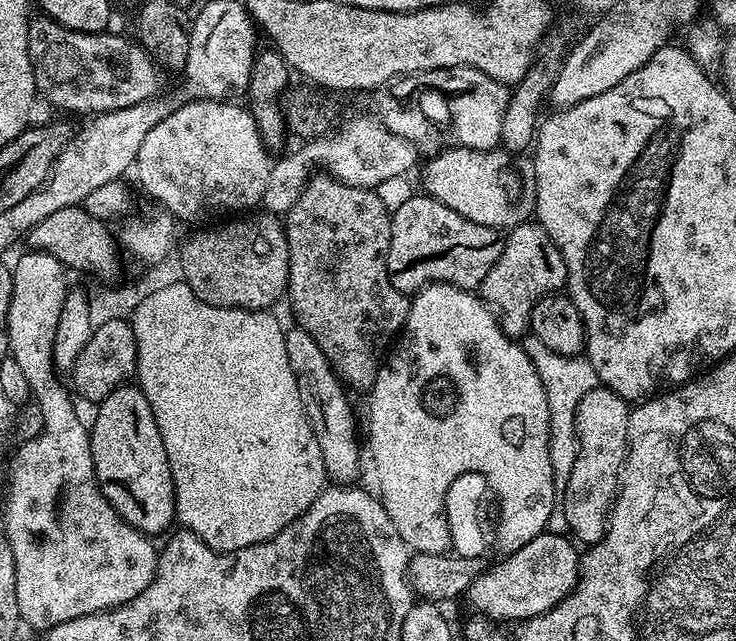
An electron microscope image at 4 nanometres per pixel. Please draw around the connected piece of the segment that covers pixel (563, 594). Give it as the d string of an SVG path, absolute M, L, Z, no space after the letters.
M545 530L520 548L509 551L505 560L498 561L493 568L485 567L474 578L466 593L466 601L476 611L473 613L493 622L523 622L546 614L546 610L558 606L575 590L580 578L581 553L576 552L577 545L567 535L559 536L552 531Z

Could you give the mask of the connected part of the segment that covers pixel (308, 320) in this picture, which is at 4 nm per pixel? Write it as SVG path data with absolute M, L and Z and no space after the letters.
M327 174L318 175L320 176L314 177L313 175L311 179L307 181L305 188L302 190L301 197L298 198L298 202L295 202L293 208L286 212L286 218L288 218L288 220L286 219L288 257L290 258L286 300L287 303L292 303L292 312L296 315L297 322L308 331L305 332L307 339L318 342L318 346L322 346L326 358L332 363L341 381L343 381L349 389L364 388L364 390L368 390L371 389L373 382L376 380L376 375L380 373L380 365L385 359L394 337L403 329L406 318L408 317L408 306L410 303L409 297L405 295L405 293L399 292L388 277L388 255L390 254L392 218L386 206L382 204L382 200L379 198L379 194L376 190L346 185Z

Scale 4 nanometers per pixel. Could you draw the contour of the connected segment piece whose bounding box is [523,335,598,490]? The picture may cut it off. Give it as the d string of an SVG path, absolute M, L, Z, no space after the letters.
M529 335L523 341L524 350L534 362L534 370L538 370L538 378L542 378L542 386L546 390L546 402L550 410L550 466L554 466L554 486L563 490L566 482L570 482L570 470L574 470L576 457L576 407L578 402L590 390L598 387L594 366L583 355L563 356L550 350L537 336Z

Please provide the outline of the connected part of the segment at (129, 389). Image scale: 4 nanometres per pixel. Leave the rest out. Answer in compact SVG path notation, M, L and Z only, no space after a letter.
M129 382L114 389L105 400L99 401L97 408L100 409L96 417L90 420L90 435L94 474L100 493L127 524L145 536L156 538L159 532L167 533L176 520L174 482L170 474L170 462L166 458L166 446L162 446L162 434L158 430L158 422L154 422L154 410L150 410L150 402L146 402L146 394L142 394L135 383Z

